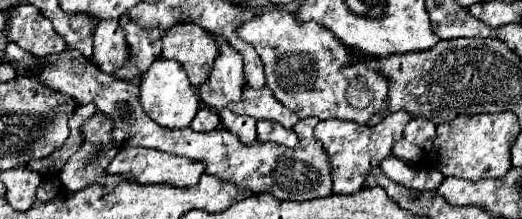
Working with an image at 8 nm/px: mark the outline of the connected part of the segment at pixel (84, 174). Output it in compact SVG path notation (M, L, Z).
M97 111L97 115L91 117L89 121L85 121L85 125L81 127L81 131L85 135L85 145L73 157L69 157L69 161L65 163L65 167L63 167L63 171L59 175L61 183L69 191L79 191L81 187L87 187L91 183L101 183L101 185L105 185L105 189L115 189L117 181L121 183L125 179L125 177L119 177L119 175L105 175L103 173L103 169L109 165L109 161L117 155L117 149L113 147L111 135L109 135L111 127L113 127L113 123L101 111Z

